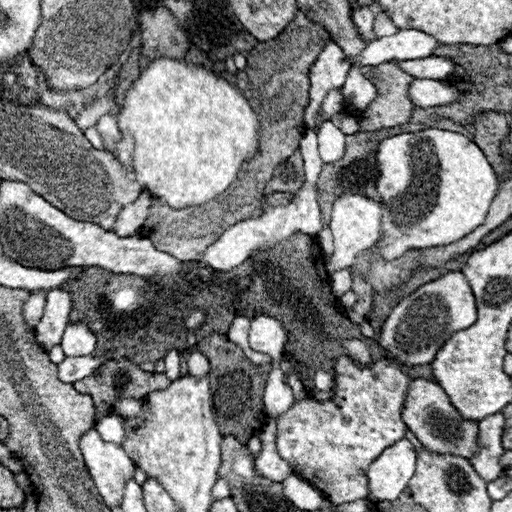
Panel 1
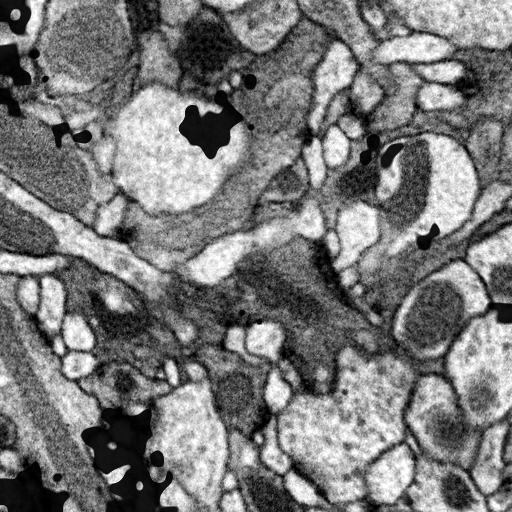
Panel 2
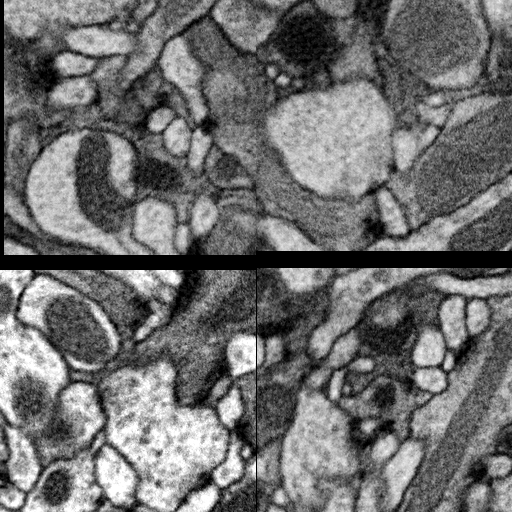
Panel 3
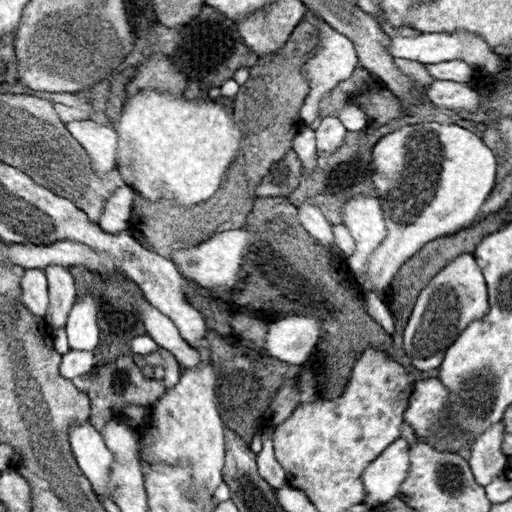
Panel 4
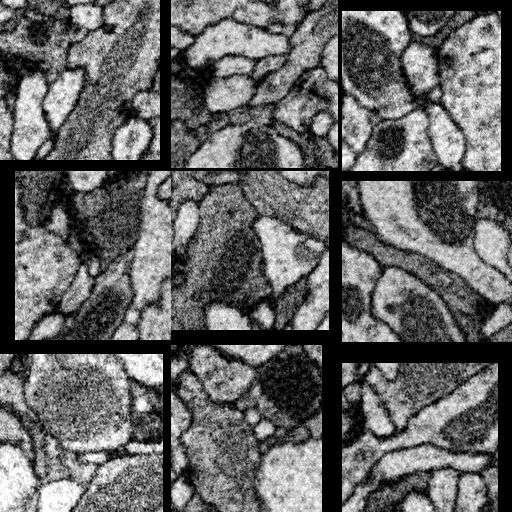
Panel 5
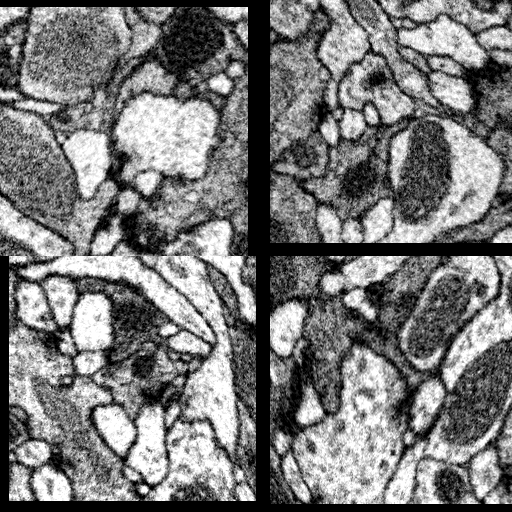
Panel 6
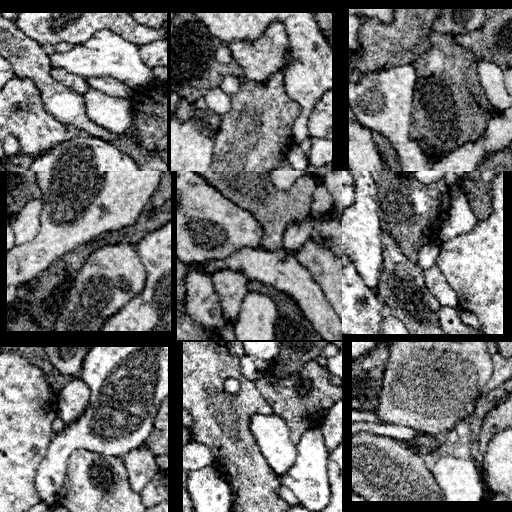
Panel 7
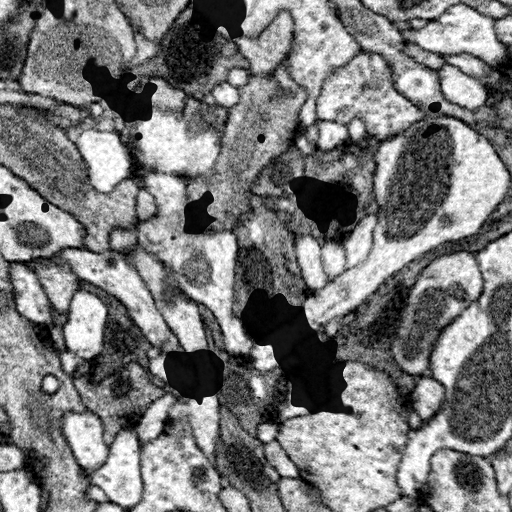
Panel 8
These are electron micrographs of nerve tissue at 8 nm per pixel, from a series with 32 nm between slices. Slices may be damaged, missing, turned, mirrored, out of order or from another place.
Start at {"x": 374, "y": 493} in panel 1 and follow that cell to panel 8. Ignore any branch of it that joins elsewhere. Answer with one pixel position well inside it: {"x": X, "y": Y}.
{"x": 480, "y": 362}

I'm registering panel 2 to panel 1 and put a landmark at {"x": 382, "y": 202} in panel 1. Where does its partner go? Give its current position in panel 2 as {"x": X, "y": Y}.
{"x": 381, "y": 205}

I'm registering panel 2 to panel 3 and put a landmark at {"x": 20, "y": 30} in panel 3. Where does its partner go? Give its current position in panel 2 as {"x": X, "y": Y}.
{"x": 503, "y": 39}

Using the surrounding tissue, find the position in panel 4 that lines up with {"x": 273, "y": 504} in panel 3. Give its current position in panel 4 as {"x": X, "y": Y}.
{"x": 230, "y": 499}

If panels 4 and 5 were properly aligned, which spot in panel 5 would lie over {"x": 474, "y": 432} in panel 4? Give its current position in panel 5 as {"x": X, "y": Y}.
{"x": 367, "y": 98}

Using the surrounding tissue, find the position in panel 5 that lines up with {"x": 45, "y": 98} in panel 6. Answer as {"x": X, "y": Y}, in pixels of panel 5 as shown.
{"x": 105, "y": 447}

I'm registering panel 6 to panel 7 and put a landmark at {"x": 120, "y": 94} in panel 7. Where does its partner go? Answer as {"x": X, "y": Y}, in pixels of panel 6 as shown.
{"x": 461, "y": 76}

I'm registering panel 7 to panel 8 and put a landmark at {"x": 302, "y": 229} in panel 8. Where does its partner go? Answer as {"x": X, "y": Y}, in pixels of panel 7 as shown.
{"x": 484, "y": 59}

